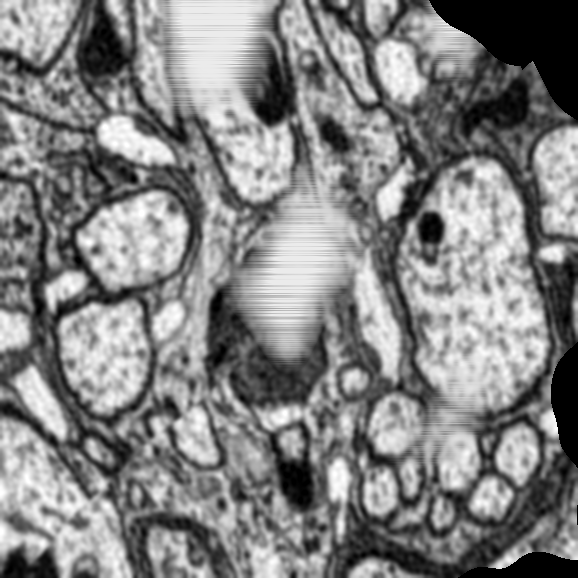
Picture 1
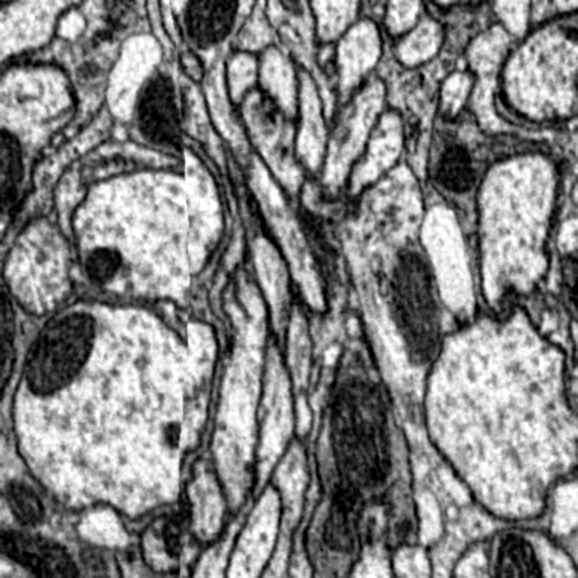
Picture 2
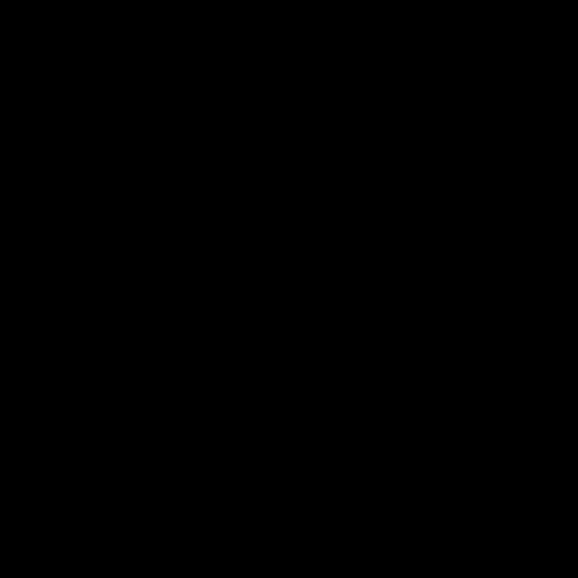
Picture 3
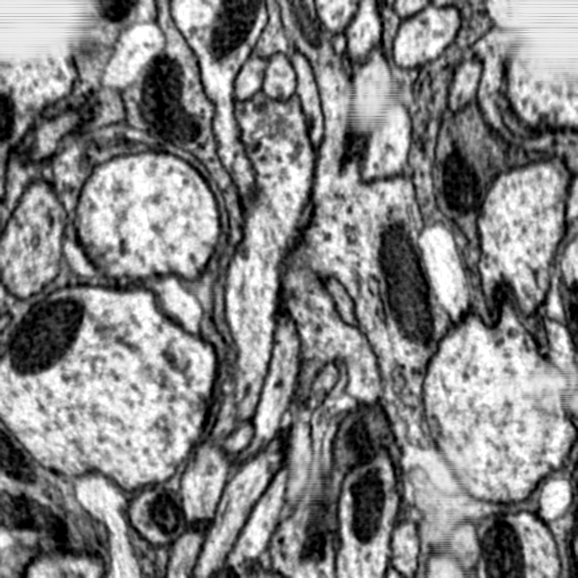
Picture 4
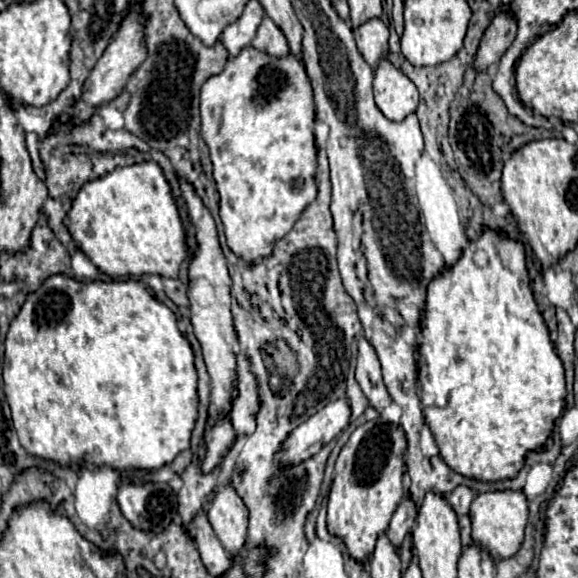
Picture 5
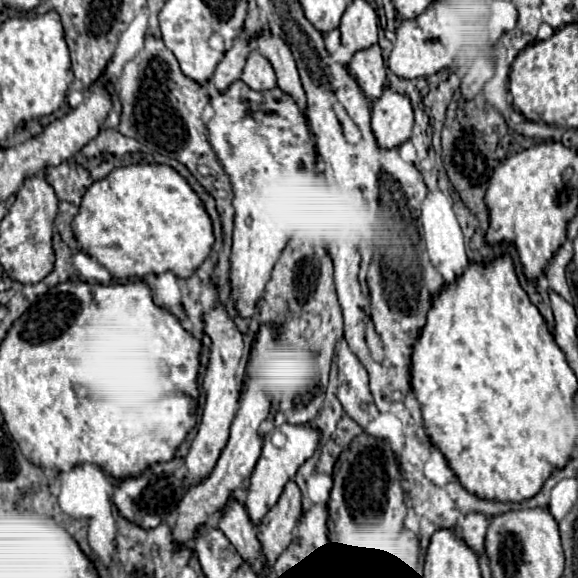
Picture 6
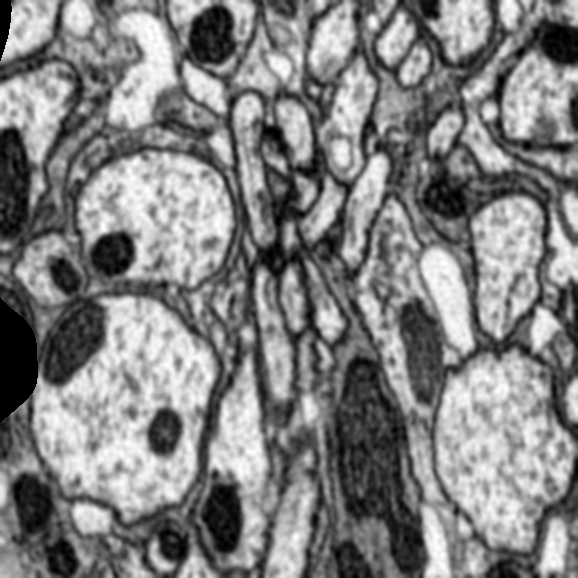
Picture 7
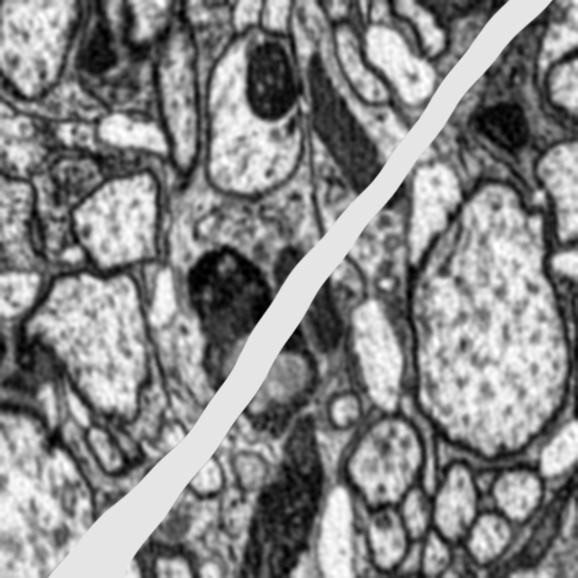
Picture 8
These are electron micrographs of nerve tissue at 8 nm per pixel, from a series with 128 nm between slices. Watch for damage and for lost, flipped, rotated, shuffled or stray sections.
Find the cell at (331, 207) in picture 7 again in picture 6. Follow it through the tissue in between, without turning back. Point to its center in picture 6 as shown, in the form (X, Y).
(367, 66)

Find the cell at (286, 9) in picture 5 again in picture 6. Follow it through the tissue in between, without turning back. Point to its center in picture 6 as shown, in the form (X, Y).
(274, 48)

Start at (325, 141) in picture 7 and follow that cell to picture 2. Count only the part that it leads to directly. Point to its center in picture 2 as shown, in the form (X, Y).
(358, 51)

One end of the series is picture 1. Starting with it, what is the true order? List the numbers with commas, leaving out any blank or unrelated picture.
1, 8, 5, 6, 4, 2, 7

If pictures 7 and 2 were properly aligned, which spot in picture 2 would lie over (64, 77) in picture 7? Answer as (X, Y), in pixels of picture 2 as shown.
(59, 96)

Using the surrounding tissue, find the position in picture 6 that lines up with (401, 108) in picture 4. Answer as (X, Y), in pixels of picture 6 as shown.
(400, 114)

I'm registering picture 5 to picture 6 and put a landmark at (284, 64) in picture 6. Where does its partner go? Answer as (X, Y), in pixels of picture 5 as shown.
(297, 43)

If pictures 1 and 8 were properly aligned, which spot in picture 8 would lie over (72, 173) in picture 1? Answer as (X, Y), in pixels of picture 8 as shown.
(74, 170)

